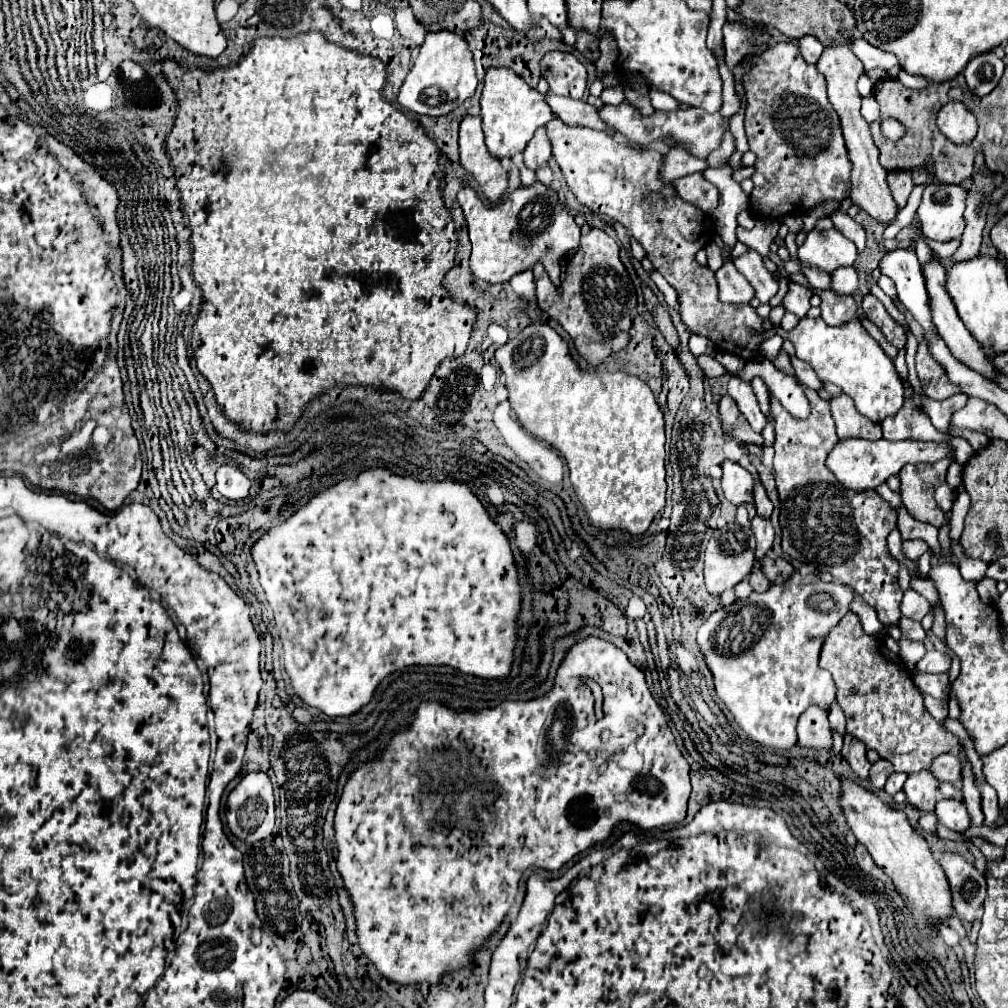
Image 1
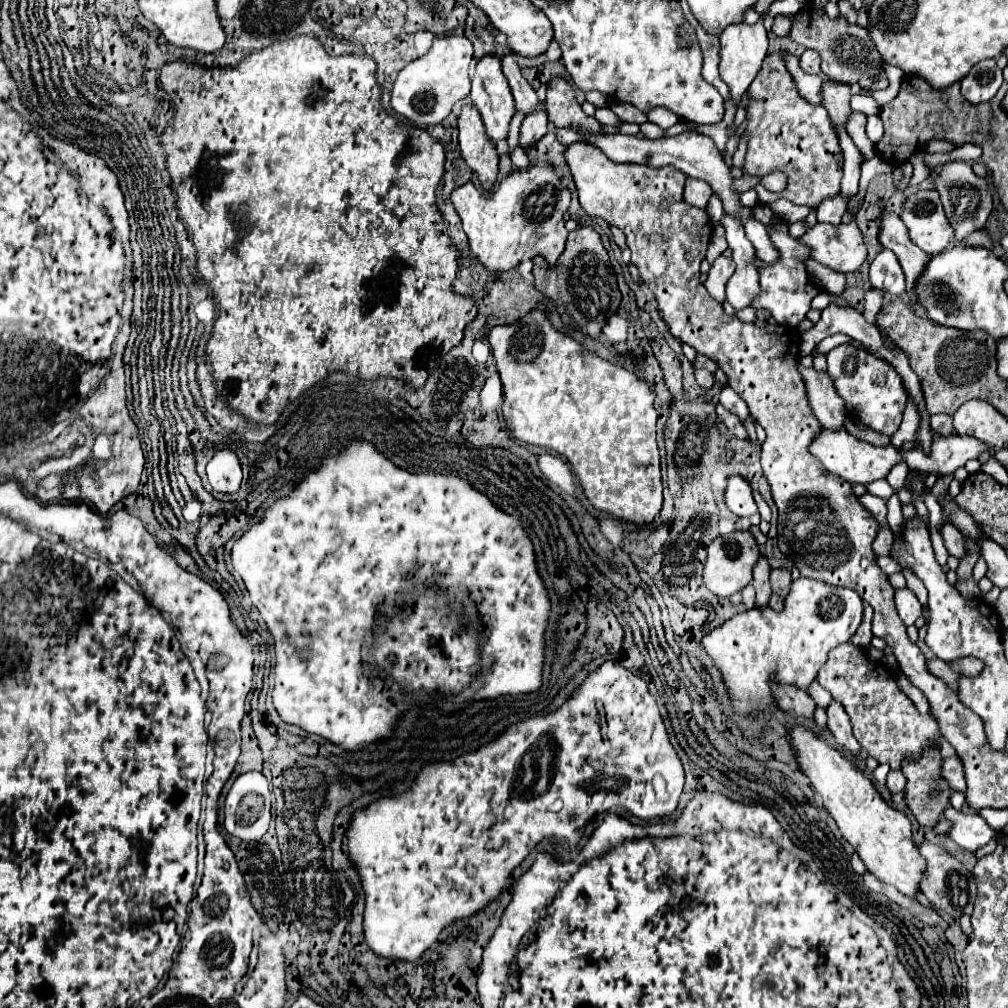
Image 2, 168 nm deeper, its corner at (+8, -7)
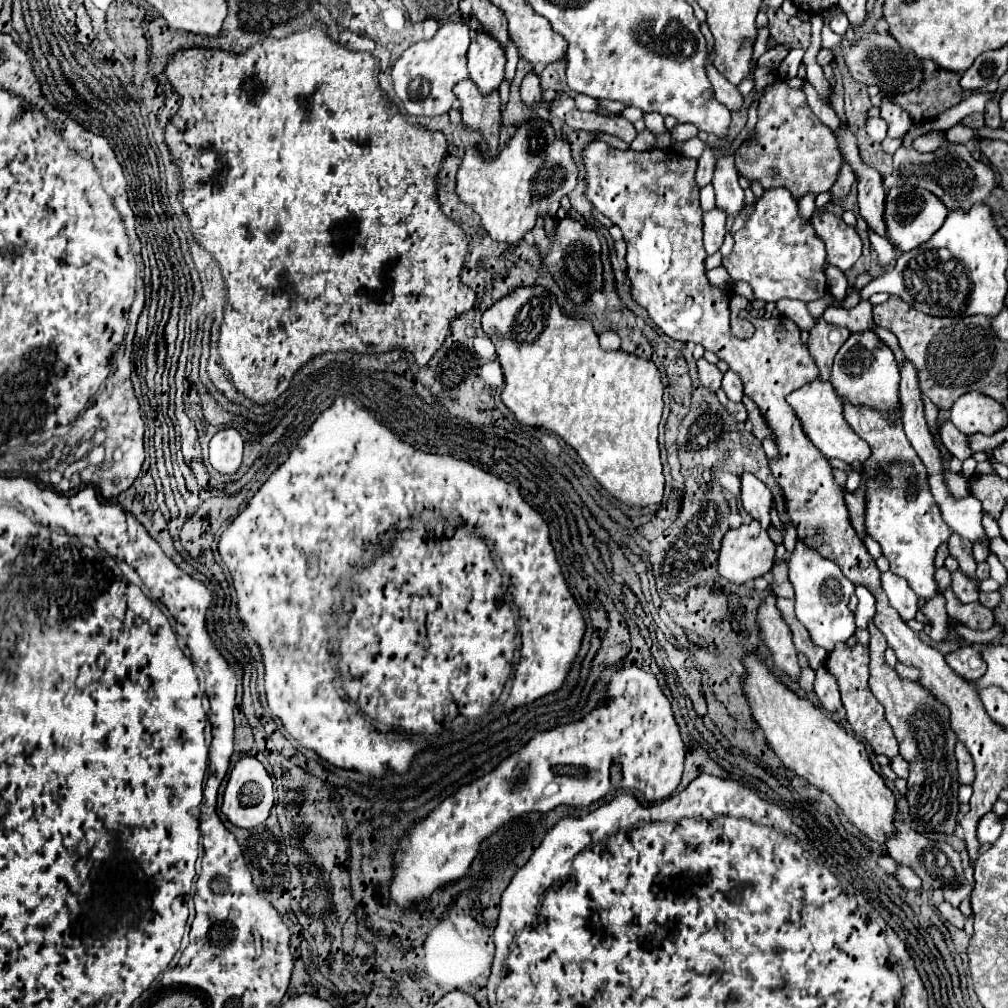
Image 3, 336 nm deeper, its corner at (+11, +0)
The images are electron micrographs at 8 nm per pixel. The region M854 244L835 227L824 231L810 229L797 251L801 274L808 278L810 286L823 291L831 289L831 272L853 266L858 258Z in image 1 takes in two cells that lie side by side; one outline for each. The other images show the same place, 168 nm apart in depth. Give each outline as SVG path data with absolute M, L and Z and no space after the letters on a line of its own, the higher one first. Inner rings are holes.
M835 227L824 231L810 229L810 231L807 232L804 243L798 247L797 258L801 262L805 262L806 265L815 266L815 268L831 273L837 268L853 266L859 256L859 251L854 244L852 240L846 238L846 235L842 234L842 232Z
M799 261L801 274L808 278L810 286L814 286L818 290L831 289L832 275L824 270L815 268L815 266L806 265L805 262Z

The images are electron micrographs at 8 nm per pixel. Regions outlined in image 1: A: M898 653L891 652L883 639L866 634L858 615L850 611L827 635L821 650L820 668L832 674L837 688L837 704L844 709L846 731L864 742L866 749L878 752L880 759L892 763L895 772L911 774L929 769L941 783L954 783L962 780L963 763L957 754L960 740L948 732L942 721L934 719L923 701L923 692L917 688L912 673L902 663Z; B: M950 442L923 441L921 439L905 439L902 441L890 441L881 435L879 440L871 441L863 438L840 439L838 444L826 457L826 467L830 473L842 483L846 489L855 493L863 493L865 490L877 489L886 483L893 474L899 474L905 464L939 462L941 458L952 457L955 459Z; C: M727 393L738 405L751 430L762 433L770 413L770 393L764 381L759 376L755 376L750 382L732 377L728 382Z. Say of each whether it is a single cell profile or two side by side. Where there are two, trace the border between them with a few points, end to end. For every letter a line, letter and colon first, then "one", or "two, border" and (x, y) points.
A: two, border (956, 754), (954, 752), (947, 752), (938, 755), (930, 763), (930, 768)
B: one
C: two, border (750, 382), (759, 409), (766, 417)

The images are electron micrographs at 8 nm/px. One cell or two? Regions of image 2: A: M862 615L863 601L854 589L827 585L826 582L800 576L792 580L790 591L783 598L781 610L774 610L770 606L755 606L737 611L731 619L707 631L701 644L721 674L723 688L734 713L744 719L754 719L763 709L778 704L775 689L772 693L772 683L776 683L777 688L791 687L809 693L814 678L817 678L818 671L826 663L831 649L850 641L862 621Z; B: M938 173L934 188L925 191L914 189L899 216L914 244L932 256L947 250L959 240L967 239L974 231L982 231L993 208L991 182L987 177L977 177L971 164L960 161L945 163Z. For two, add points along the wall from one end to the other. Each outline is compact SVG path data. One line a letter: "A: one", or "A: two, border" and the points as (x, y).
A: one
B: two, border (934, 187), (939, 194), (945, 217), (954, 230), (954, 239), (956, 241)

